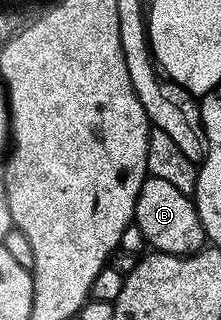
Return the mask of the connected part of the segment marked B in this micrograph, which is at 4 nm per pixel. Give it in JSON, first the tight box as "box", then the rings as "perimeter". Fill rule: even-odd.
{"box":[133,176,205,257],"perimeter":[[[148,176],[144,181],[137,195],[133,223],[141,227],[141,235],[145,235],[148,246],[161,253],[185,257],[199,252],[205,245],[203,224],[195,209],[194,200],[188,194],[177,191],[177,187],[173,187],[173,183],[166,179]]]}

